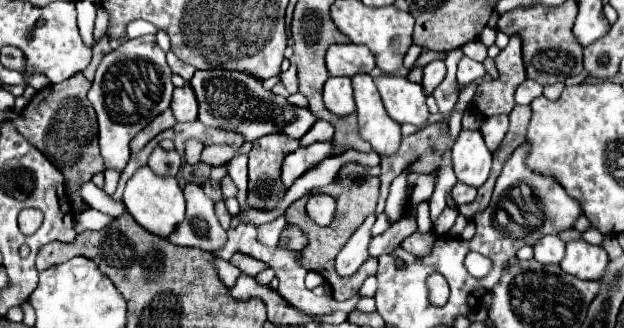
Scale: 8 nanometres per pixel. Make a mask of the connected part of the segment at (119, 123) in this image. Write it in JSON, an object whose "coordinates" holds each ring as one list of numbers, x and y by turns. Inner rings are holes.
{"coordinates":[[153,35,129,39,101,61,95,73,95,81,89,89,89,101,95,107,99,121,99,149,105,161,105,169,115,169,119,173,125,169,131,157,131,139,169,107,171,93,171,69]]}

